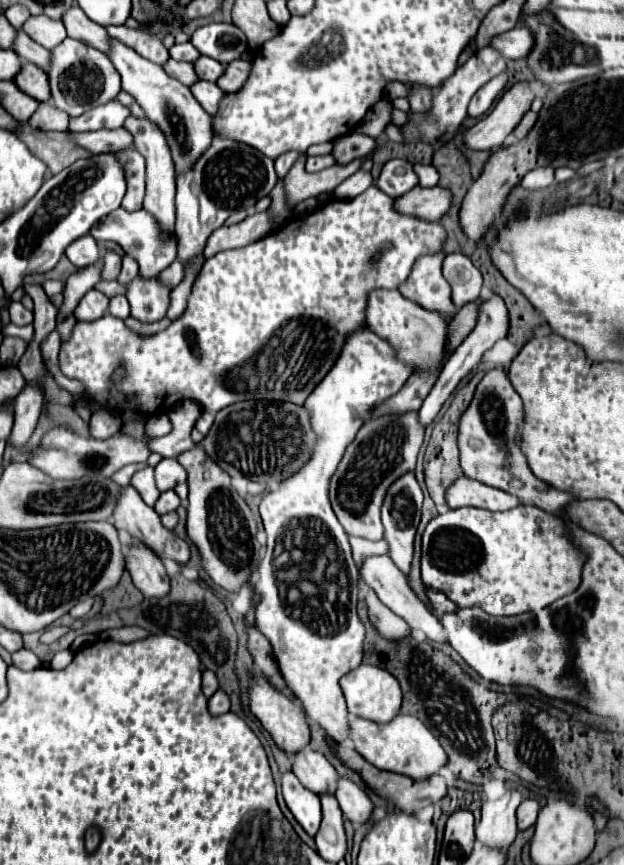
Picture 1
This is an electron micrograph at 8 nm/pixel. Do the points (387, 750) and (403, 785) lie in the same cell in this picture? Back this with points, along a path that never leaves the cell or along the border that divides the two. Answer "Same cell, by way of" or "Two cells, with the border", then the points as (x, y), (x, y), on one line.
Two cells, with the border (349, 742), (367, 762), (376, 766), (379, 770), (404, 774), (418, 781), (425, 781), (431, 778), (431, 776), (439, 774)

